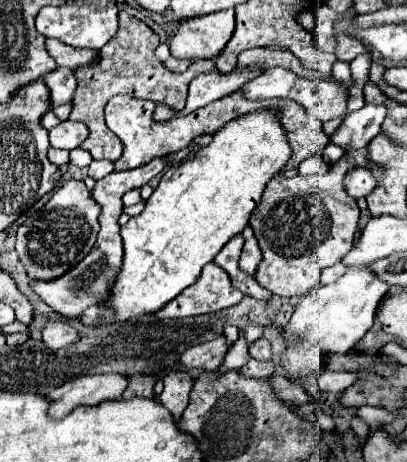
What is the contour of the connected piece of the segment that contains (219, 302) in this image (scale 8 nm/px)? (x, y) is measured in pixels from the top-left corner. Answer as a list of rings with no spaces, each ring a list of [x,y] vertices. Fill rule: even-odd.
[[[209,262],[201,272],[201,278],[183,290],[173,302],[165,304],[157,310],[157,318],[185,318],[185,316],[199,316],[217,310],[225,310],[233,304],[239,304],[243,294],[231,286],[229,276],[217,264]]]

